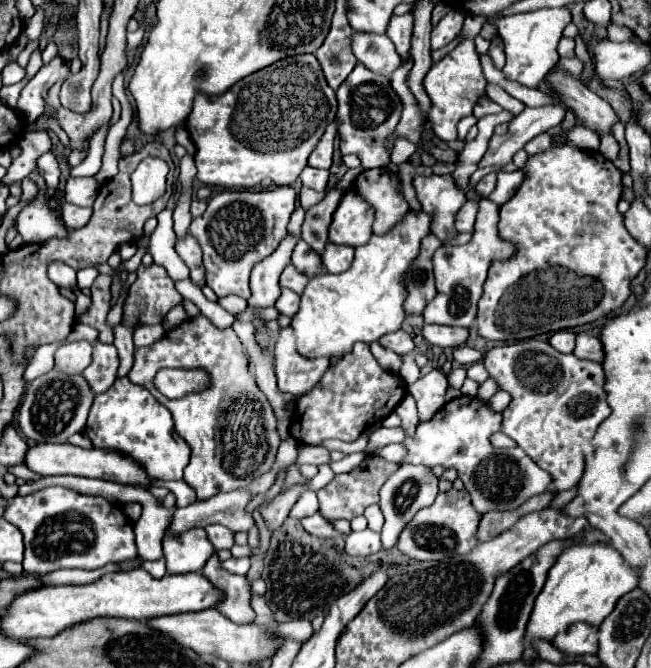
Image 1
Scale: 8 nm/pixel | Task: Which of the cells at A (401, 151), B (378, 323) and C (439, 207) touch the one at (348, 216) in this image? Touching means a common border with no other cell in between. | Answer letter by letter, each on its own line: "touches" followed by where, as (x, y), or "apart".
A: apart
B: touches (364, 243)
C: apart

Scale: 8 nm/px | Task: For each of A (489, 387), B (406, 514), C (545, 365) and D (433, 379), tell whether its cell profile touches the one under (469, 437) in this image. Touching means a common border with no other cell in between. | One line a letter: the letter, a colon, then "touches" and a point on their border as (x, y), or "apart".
A: touches (479, 400)
B: touches (417, 464)
C: touches (537, 465)
D: touches (434, 415)

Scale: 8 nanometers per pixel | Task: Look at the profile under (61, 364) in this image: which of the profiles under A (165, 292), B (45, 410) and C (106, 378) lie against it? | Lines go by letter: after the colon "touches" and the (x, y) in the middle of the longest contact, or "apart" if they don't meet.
A: apart
B: touches (66, 374)
C: touches (91, 358)

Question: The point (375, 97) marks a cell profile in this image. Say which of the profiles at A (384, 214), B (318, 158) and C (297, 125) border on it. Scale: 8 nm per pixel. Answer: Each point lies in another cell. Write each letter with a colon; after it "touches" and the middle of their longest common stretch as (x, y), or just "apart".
A: touches (374, 167)
B: touches (337, 127)
C: touches (337, 105)

